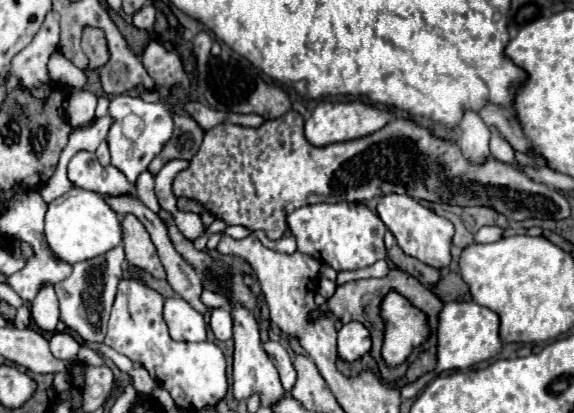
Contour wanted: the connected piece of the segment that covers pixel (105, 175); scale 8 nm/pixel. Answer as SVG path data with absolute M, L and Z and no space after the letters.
M76 152L68 162L68 180L82 190L92 190L102 196L126 196L136 194L136 184L114 168L102 166L94 152Z

